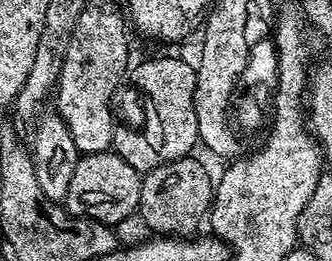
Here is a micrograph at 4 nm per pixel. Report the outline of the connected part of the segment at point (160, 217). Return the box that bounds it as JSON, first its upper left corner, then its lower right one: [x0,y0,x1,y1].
[138,157,215,237]

